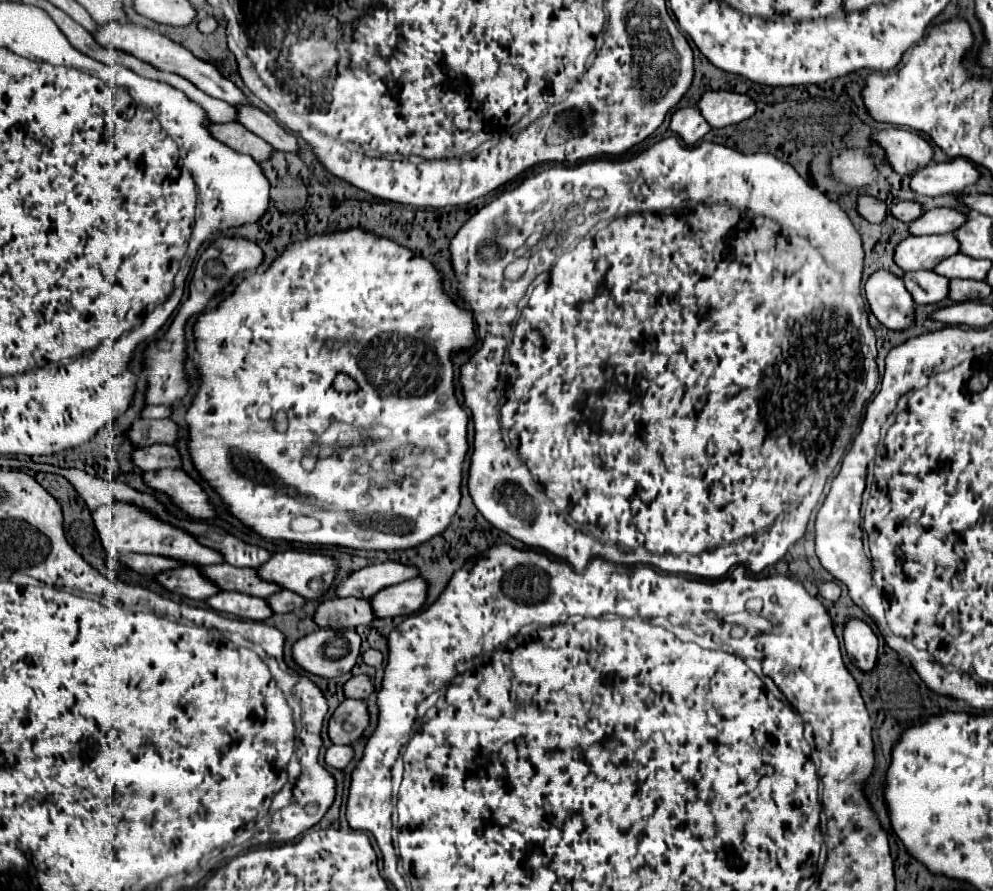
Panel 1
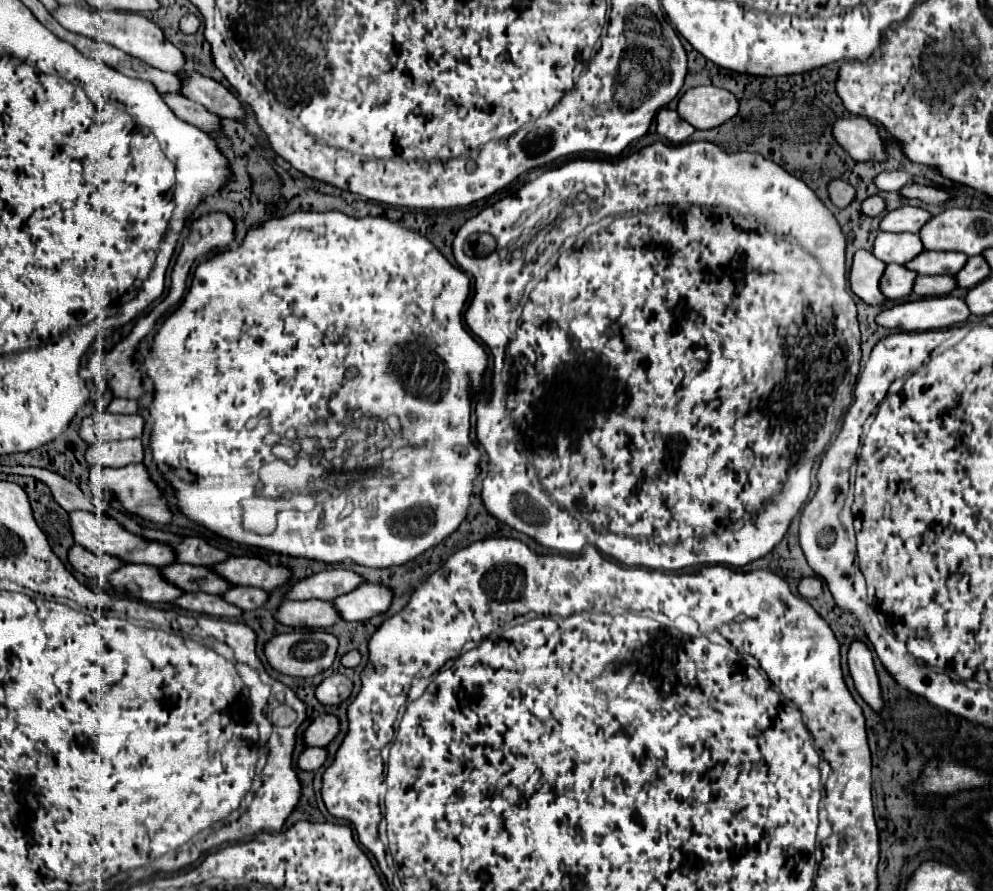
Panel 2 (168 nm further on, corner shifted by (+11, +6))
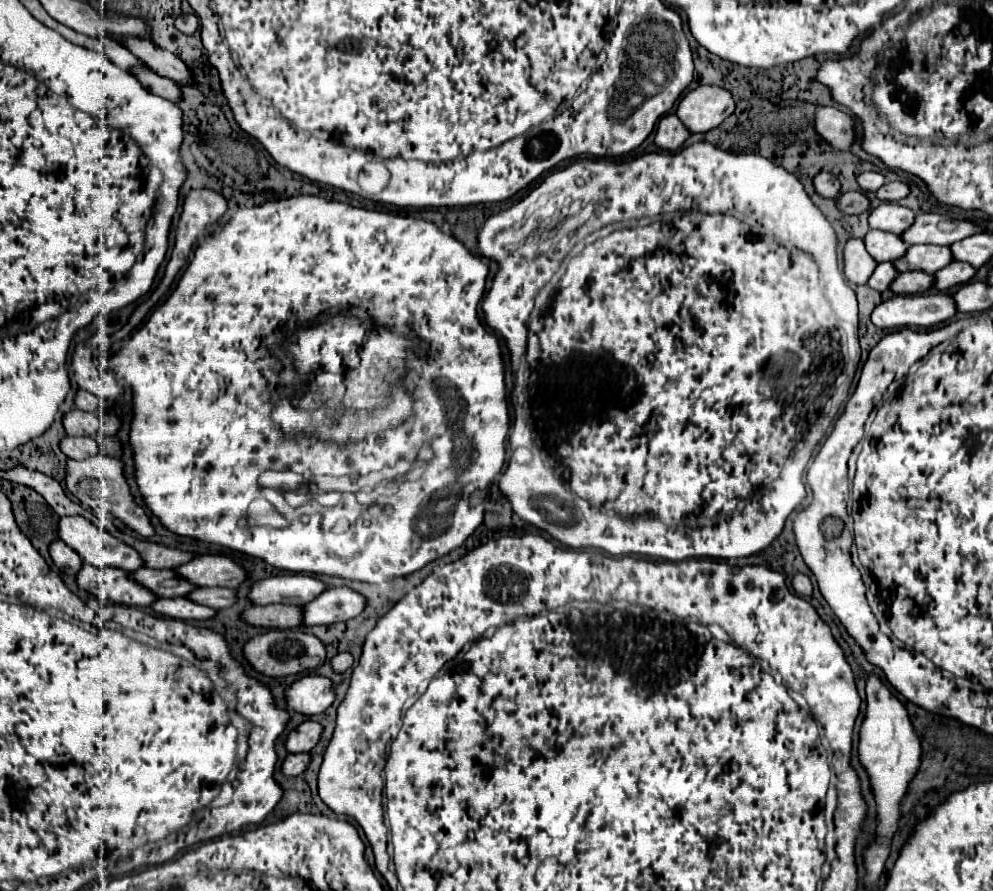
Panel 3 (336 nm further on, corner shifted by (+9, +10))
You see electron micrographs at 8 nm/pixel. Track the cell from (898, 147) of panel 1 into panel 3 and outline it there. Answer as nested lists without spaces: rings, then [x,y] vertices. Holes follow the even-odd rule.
[[[838,108],[816,110],[816,132],[836,150],[850,150],[856,140],[854,118]]]

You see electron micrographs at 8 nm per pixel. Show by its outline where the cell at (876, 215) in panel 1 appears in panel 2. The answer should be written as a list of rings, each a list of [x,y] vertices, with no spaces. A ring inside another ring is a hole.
[[[832,180],[828,184],[828,196],[834,206],[846,208],[854,200],[854,188],[844,180]]]

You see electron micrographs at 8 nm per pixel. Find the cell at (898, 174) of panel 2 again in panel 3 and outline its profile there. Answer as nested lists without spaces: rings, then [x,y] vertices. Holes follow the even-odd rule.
[[[862,172],[858,176],[858,184],[862,192],[876,192],[882,188],[882,184],[886,184],[886,176],[880,172]]]

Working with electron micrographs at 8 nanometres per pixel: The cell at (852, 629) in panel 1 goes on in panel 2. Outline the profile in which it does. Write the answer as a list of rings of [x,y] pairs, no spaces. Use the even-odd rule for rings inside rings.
[[[854,642],[850,646],[848,666],[850,666],[850,674],[854,678],[854,686],[856,686],[858,694],[864,698],[864,702],[868,706],[872,706],[874,712],[880,714],[884,708],[880,682],[878,682],[876,670],[874,670],[874,664],[872,664],[872,654],[862,642]]]

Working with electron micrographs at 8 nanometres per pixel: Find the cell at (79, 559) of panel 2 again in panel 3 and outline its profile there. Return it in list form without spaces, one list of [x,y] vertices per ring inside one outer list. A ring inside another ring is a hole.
[[[62,540],[50,544],[50,556],[54,564],[68,576],[76,576],[82,568],[82,556],[78,556],[68,544],[62,544]]]

